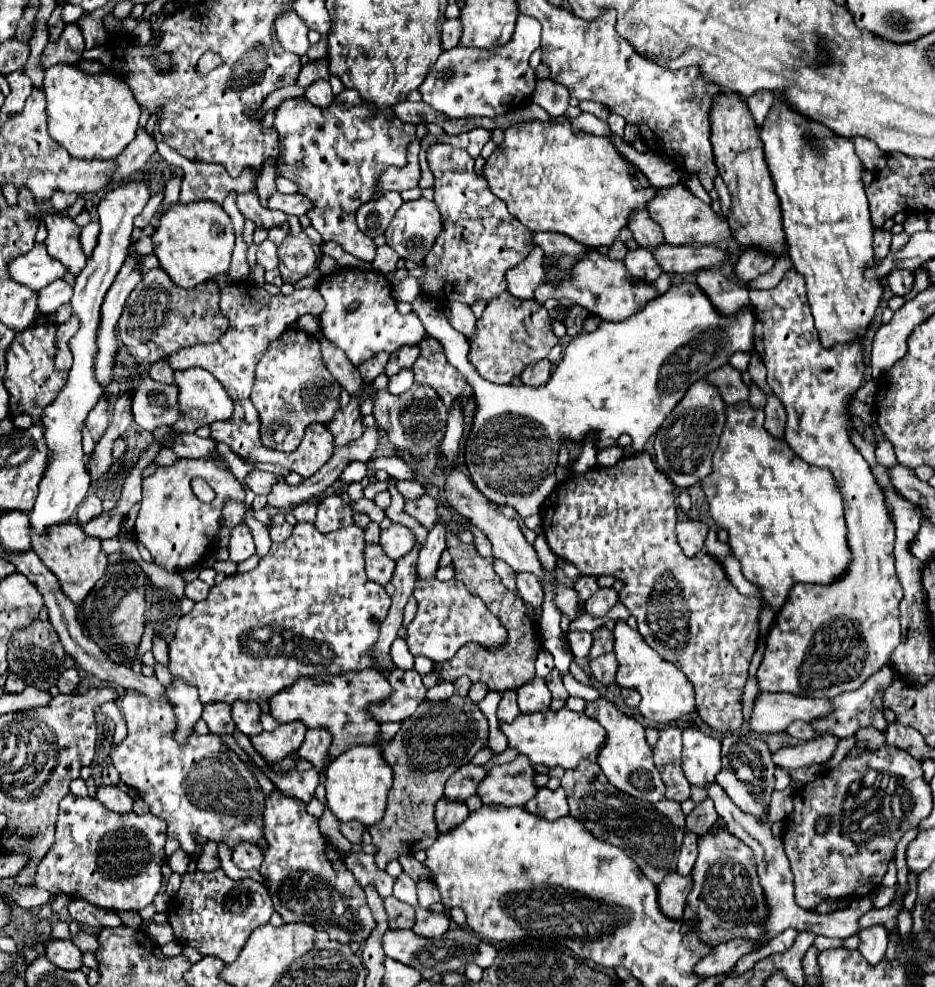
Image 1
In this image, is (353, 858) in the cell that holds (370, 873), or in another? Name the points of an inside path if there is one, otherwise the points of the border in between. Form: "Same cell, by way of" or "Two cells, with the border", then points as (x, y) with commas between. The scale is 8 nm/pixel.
Same cell, by way of (366, 862)

